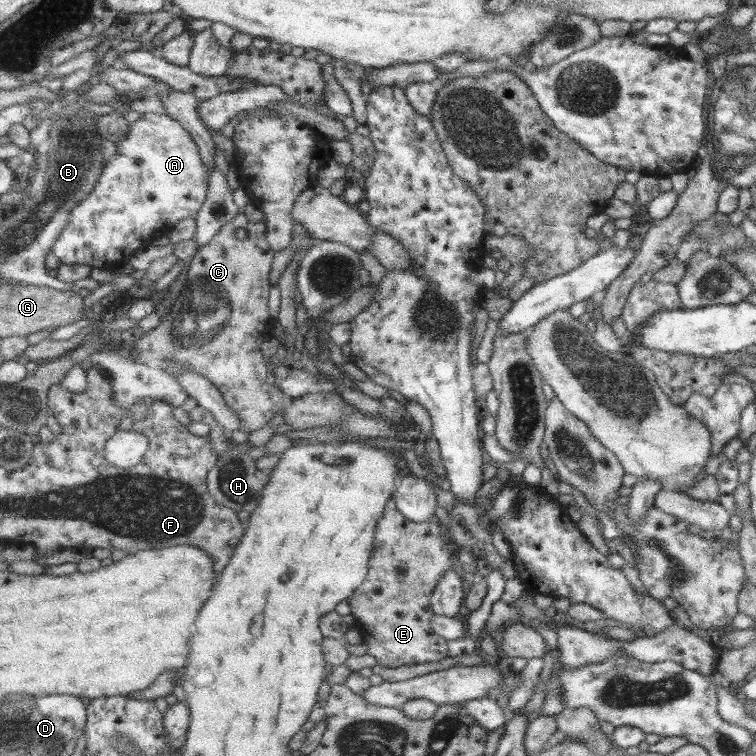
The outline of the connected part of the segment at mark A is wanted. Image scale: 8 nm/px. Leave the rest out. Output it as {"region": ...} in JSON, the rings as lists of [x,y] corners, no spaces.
{"region":[[[147,112],[133,123],[129,132],[117,142],[117,154],[106,159],[106,170],[92,193],[77,208],[72,210],[71,222],[63,230],[53,253],[65,265],[88,265],[90,268],[120,270],[130,264],[133,255],[141,247],[154,244],[157,234],[170,230],[183,218],[196,218],[194,239],[199,248],[209,244],[213,237],[231,222],[242,208],[233,202],[233,189],[221,170],[208,173],[196,140],[174,118],[164,114]]]}

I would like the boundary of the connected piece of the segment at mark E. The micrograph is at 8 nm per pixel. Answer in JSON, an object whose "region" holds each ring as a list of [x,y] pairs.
{"region":[[[394,496],[388,500],[383,516],[375,529],[375,548],[370,559],[370,571],[363,584],[347,599],[351,614],[360,622],[359,628],[369,645],[368,653],[388,670],[403,664],[437,662],[450,656],[450,641],[431,628],[434,618],[432,596],[444,574],[453,567],[451,543],[437,520],[415,522],[409,520],[396,504]]]}

